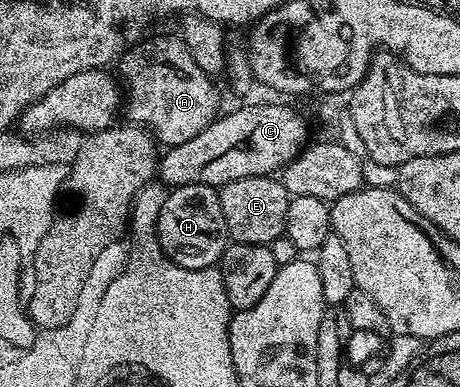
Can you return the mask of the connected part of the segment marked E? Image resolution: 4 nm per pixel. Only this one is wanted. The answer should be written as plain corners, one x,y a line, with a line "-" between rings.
276,176
244,177
218,188
228,236
236,243
267,245
285,236
287,207
291,200
285,184

